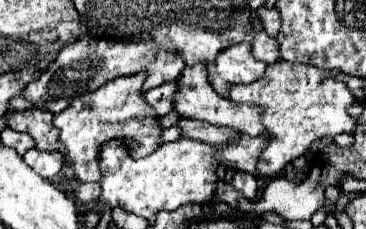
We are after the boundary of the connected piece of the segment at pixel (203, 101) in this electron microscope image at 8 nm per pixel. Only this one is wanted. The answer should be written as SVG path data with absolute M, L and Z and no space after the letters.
M194 64L194 66L186 66L180 76L176 78L176 92L174 92L174 110L182 116L182 118L194 118L194 120L206 120L214 126L226 126L226 128L234 128L238 132L244 134L252 134L258 136L264 132L264 126L260 122L260 108L258 106L248 106L248 104L234 104L228 98L218 96L208 78L206 78L206 66L204 64Z

